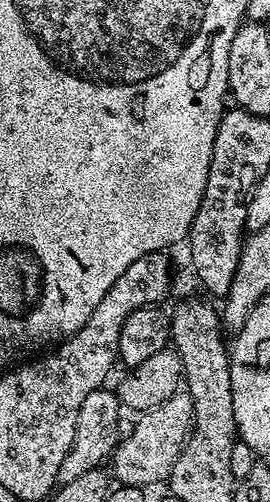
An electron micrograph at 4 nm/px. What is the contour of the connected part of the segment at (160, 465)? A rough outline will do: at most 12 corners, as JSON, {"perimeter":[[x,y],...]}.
{"perimeter":[[178,391],[137,420],[110,457],[124,486],[167,481],[192,435]]}

